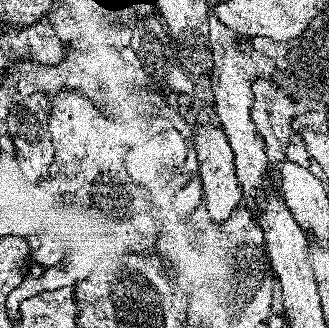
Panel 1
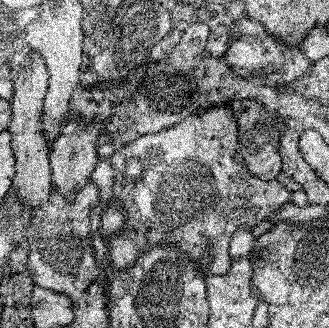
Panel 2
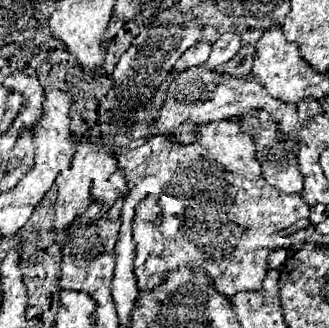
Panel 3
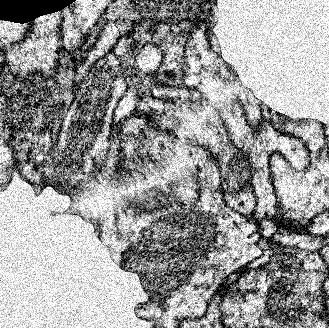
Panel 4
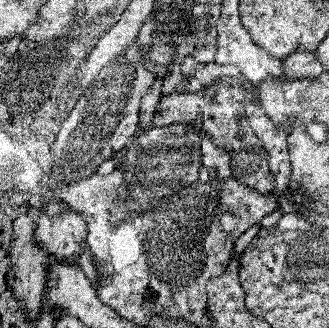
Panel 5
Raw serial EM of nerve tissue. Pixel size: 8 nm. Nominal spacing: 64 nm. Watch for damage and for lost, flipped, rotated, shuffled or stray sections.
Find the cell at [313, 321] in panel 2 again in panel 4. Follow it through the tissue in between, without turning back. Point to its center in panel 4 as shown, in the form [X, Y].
[279, 316]

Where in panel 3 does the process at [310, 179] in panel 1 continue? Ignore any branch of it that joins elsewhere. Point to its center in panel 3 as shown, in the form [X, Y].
[10, 212]

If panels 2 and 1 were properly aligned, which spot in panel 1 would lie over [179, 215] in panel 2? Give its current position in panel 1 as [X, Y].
[119, 232]

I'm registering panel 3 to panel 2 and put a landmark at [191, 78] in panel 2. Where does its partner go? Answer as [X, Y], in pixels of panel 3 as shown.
[218, 82]

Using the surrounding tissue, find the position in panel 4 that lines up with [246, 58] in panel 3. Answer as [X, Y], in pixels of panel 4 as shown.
[175, 68]

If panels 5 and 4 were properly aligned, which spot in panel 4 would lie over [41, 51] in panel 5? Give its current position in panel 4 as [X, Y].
[26, 69]

